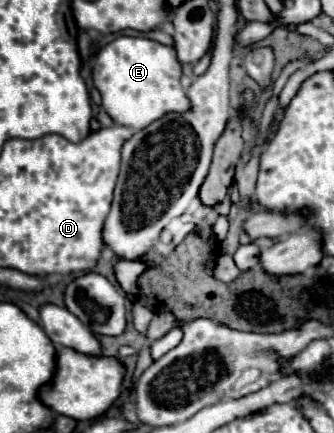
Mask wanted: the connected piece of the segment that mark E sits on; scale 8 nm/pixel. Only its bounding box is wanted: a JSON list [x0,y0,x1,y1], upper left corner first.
[94,36,190,128]

